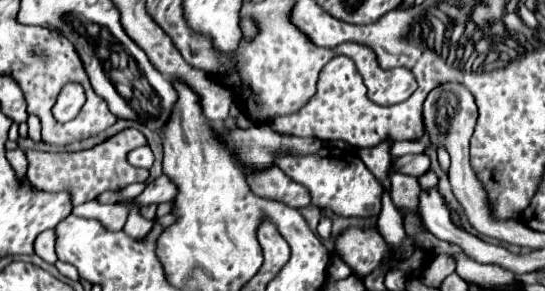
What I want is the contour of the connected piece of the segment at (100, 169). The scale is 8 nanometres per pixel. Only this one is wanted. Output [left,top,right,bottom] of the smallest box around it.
[27,129,149,205]

